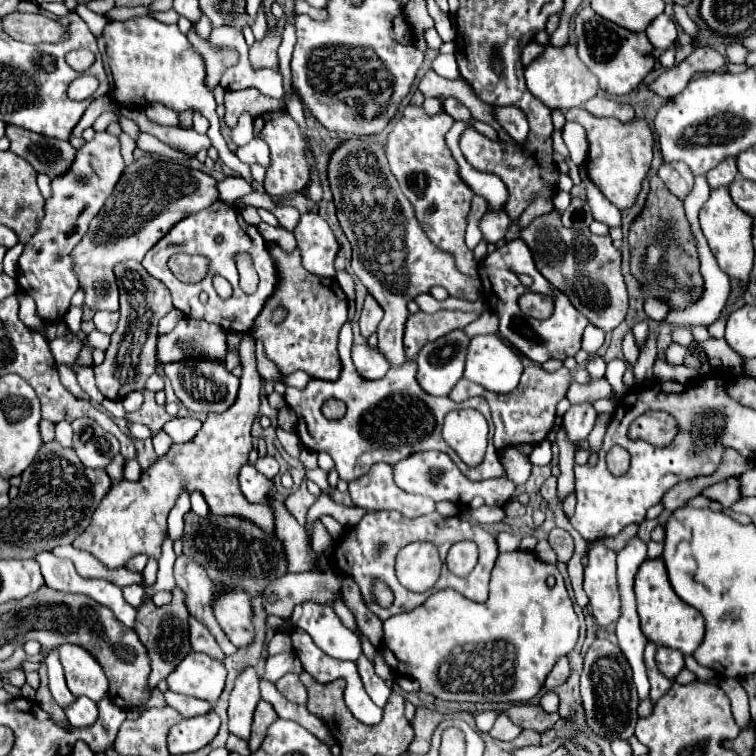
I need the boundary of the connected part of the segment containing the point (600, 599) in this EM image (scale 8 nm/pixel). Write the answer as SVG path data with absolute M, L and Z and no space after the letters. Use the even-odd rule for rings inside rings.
M603 544L589 550L589 564L585 568L583 588L589 596L593 618L599 626L607 628L619 620L619 592L615 580L615 552Z

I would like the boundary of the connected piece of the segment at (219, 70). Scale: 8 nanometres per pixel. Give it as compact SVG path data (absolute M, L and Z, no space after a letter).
M195 24L187 32L189 42L193 48L203 56L205 66L207 66L207 86L215 88L219 84L219 78L227 66L233 66L239 60L239 54L235 48L215 48L209 38L201 38L195 32Z

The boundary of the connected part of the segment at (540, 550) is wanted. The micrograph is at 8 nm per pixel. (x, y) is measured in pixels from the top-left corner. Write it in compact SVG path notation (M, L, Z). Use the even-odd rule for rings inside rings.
M541 540L541 542L537 544L535 554L537 554L543 562L549 562L549 564L555 564L555 562L557 562L557 556L555 556L555 552L553 552L553 548L549 546L547 540Z

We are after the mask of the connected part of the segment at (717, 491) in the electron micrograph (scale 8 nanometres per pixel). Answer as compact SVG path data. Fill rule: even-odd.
M729 478L725 482L719 482L715 486L709 486L707 490L703 490L705 496L709 496L711 500L721 502L725 508L731 508L741 496L739 496L739 478Z

